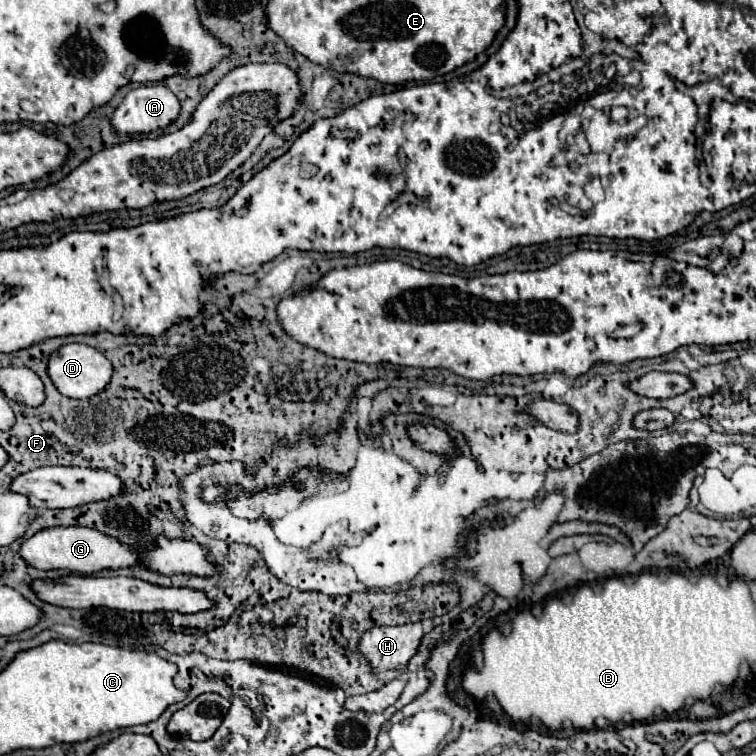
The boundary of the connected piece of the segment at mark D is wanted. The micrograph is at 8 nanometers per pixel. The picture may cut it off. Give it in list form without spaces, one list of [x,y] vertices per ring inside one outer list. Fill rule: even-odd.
[[[65,344],[57,352],[51,354],[47,372],[49,372],[55,388],[63,396],[85,400],[85,398],[91,398],[91,396],[105,390],[105,386],[111,382],[113,366],[99,350],[95,350],[95,348],[87,346],[87,344]]]

